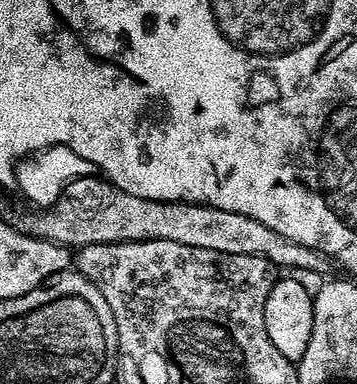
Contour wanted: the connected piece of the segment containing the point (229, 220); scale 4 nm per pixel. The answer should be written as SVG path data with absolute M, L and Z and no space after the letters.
M102 175L77 178L67 185L65 195L61 196L51 208L44 208L41 215L35 217L29 226L32 237L43 237L58 245L82 247L97 243L113 244L114 241L148 241L149 239L173 239L173 243L185 243L189 247L205 247L209 251L221 251L229 255L257 255L273 262L277 267L285 267L290 271L301 267L305 271L328 272L329 259L321 251L313 247L305 247L301 243L293 243L293 239L285 239L285 235L277 235L277 231L269 231L265 223L257 223L257 219L249 219L249 215L241 215L233 211L221 211L208 205L190 205L187 201L150 201L137 195L129 195L127 190L117 187Z

